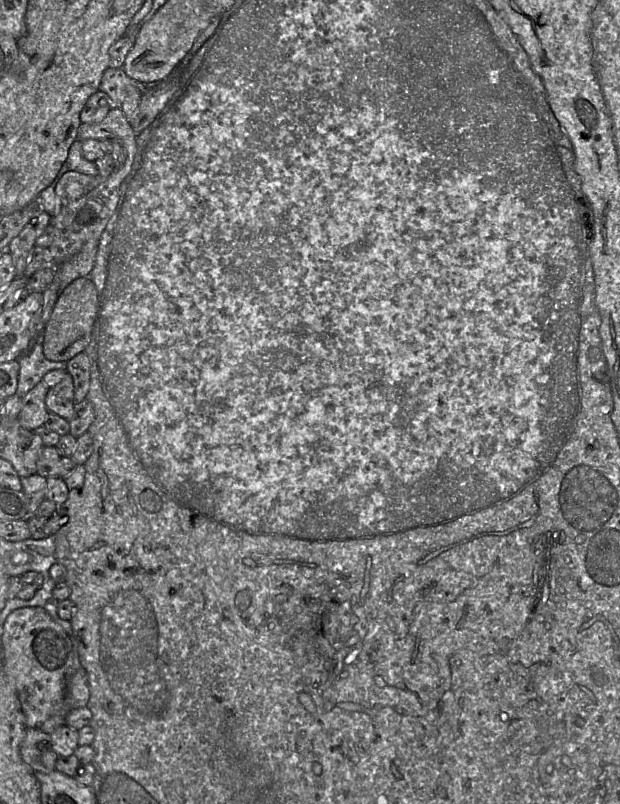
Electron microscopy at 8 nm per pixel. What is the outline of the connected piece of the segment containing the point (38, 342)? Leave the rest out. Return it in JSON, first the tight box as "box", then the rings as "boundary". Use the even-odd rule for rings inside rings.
{"box":[16,334,67,398],"boundary":[[[38,334],[31,341],[28,350],[19,359],[19,380],[16,394],[23,398],[34,388],[46,373],[55,369],[66,370],[67,362],[48,360],[43,352],[43,334]]]}

